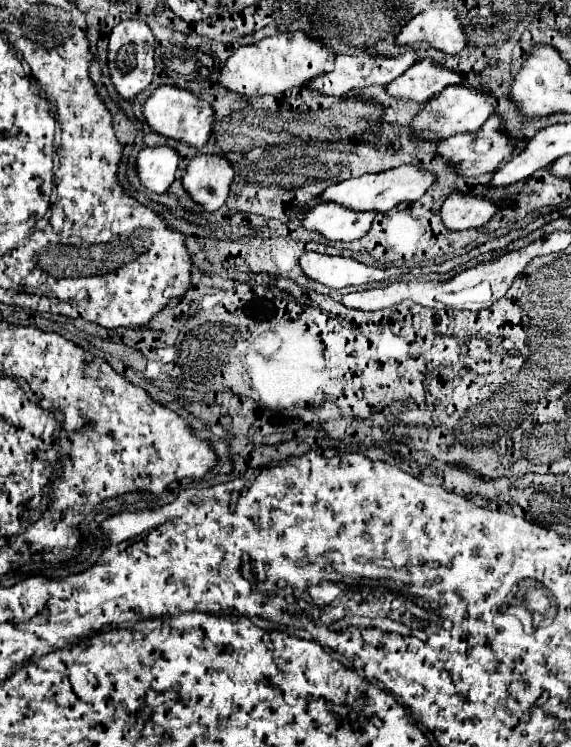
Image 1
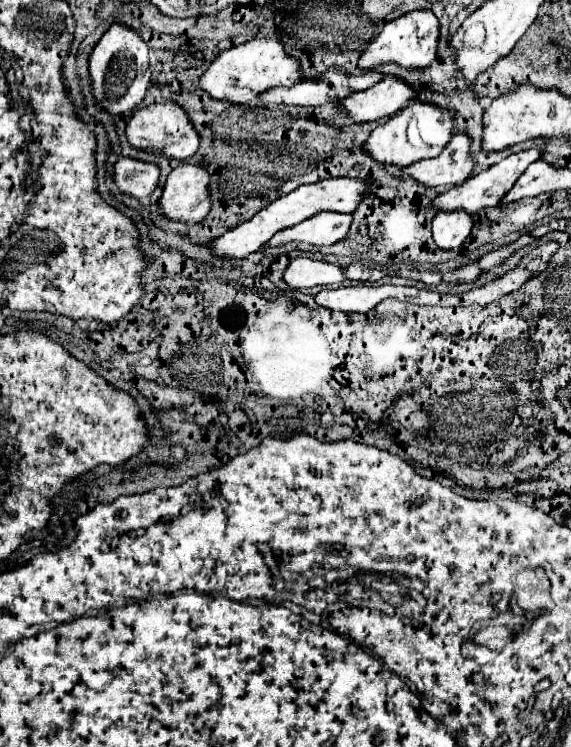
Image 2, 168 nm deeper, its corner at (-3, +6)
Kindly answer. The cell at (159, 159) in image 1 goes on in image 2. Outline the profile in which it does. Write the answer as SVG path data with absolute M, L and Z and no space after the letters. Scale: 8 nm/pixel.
M119 158L113 164L113 182L119 186L121 194L143 202L159 182L159 168L133 158Z

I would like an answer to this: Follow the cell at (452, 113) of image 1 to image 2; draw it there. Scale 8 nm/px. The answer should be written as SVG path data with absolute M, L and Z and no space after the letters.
M415 100L409 102L395 116L391 116L387 124L377 126L371 132L371 136L363 142L361 150L377 164L393 164L405 168L417 160L439 156L443 146L451 140L451 126L453 126L453 116L447 110L439 110L431 104Z

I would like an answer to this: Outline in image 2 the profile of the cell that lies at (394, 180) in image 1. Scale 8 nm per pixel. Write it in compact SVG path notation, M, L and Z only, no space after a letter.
M329 178L329 180L315 182L315 184L299 186L291 194L285 194L285 196L277 198L273 204L261 208L251 220L213 238L209 242L211 254L217 258L245 258L247 254L257 252L275 232L291 228L319 212L347 212L347 214L351 214L359 206L359 200L363 200L365 194L367 194L365 184L359 184L359 180L347 180L347 178Z

